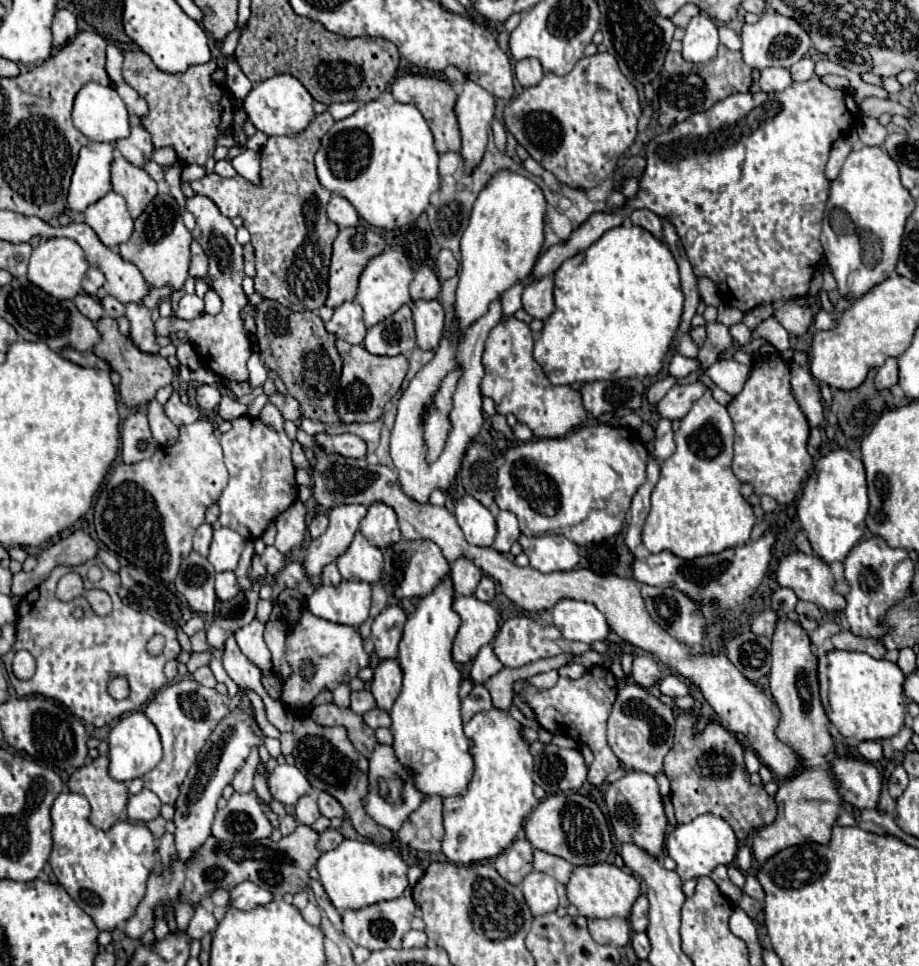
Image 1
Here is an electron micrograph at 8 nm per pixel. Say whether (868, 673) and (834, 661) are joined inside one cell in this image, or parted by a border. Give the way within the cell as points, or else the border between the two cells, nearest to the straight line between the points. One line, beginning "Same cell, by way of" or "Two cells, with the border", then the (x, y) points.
Same cell, by way of (859, 679)

